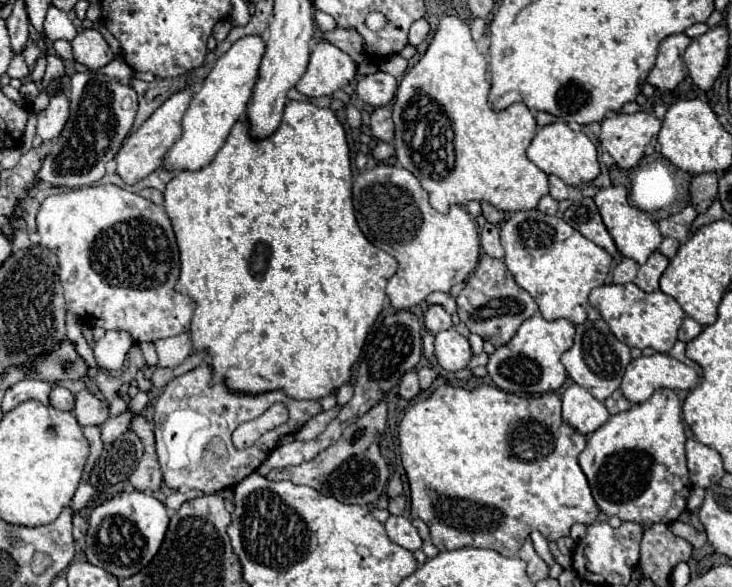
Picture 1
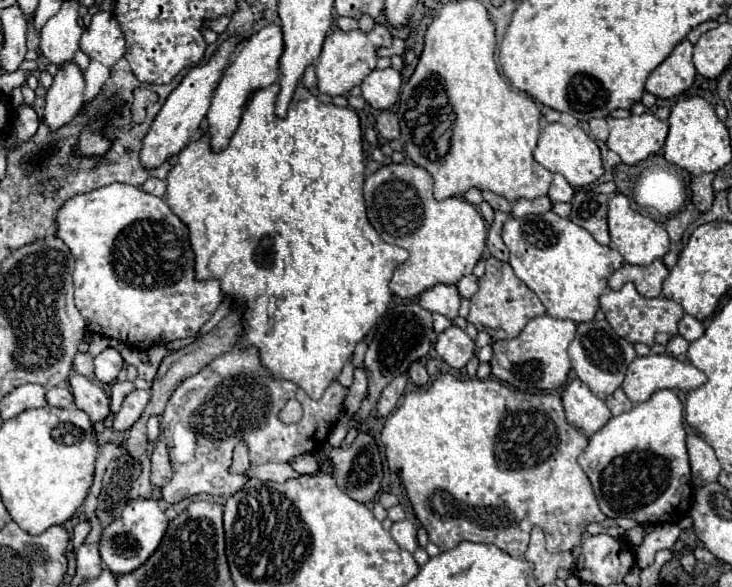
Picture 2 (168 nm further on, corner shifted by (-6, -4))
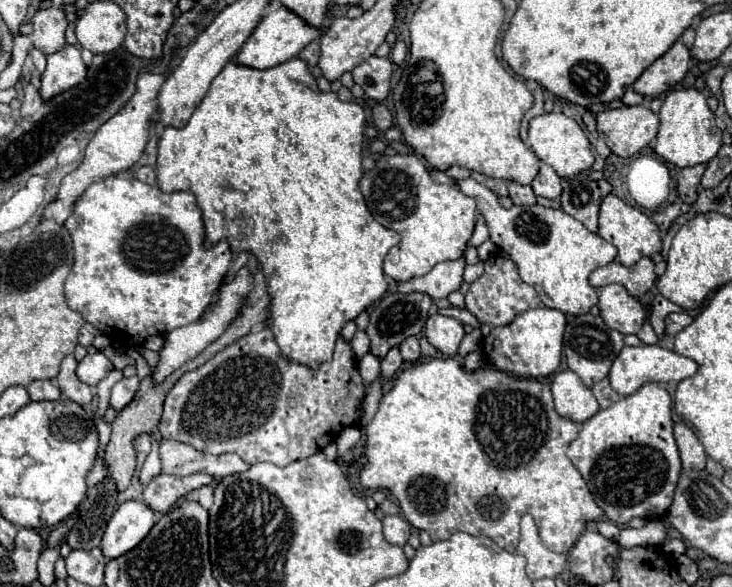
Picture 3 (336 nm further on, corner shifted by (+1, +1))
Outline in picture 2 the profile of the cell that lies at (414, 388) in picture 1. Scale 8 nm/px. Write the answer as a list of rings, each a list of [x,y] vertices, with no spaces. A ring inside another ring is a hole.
[[[416,360],[416,362],[410,364],[408,376],[410,376],[410,382],[416,384],[416,386],[422,386],[422,384],[428,382],[428,372],[426,372],[426,368],[424,368],[424,364],[420,360]]]

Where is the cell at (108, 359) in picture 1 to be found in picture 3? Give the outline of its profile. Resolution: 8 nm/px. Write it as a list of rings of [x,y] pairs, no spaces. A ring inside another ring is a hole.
[[[97,351],[93,355],[85,355],[85,359],[77,367],[77,377],[89,387],[95,387],[111,369],[113,363],[101,351]]]

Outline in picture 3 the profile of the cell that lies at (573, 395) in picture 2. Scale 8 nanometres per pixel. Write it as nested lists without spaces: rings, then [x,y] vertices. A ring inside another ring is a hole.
[[[569,369],[557,373],[551,391],[555,411],[573,423],[585,423],[585,419],[591,419],[599,411],[599,403],[593,391],[585,387],[581,379]]]

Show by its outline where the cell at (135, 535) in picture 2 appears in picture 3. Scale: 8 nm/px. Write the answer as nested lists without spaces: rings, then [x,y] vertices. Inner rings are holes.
[[[125,501],[109,519],[101,549],[107,559],[117,559],[137,547],[155,525],[155,513],[141,501]]]

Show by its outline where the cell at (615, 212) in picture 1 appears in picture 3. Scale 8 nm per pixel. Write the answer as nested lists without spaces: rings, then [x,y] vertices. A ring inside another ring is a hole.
[[[609,193],[603,199],[603,203],[601,203],[601,211],[599,211],[599,235],[605,241],[609,241],[609,243],[613,243],[617,247],[619,261],[623,265],[633,265],[641,257],[649,257],[649,255],[661,251],[661,233],[659,233],[659,227],[653,223],[653,219],[649,215],[645,215],[641,209],[623,203],[613,193]]]

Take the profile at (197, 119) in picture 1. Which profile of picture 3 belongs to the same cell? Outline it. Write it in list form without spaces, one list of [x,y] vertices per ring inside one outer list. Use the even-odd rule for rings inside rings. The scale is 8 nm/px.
[[[285,7],[273,9],[269,11],[261,23],[253,29],[253,35],[243,43],[241,51],[235,55],[235,61],[243,67],[251,67],[251,69],[271,69],[279,63],[285,63],[293,57],[297,57],[303,47],[307,47],[311,41],[315,41],[319,37],[319,29],[309,27],[303,19],[299,19],[295,13],[287,11]]]

